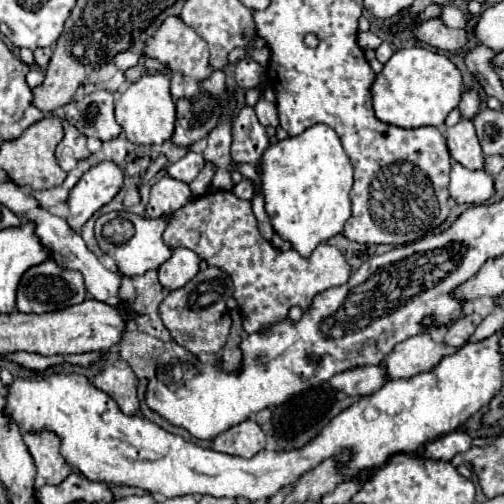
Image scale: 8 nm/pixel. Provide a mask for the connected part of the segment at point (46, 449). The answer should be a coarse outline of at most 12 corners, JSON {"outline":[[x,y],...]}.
{"outline":[[25,432],[37,464],[35,488],[73,472],[55,432]]}

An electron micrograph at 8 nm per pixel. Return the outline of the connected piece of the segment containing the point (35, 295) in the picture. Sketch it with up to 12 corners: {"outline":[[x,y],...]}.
{"outline":[[53,260],[31,266],[19,312],[51,312],[85,300],[83,276]]}

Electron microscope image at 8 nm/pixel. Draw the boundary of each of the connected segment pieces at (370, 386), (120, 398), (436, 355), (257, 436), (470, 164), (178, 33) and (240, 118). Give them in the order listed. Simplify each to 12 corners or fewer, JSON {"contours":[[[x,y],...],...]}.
{"contours":[[[383,364],[339,372],[329,384],[347,396],[373,394],[385,382]],[[107,364],[93,380],[125,414],[139,414],[137,376]],[[429,332],[397,344],[385,358],[389,378],[429,372],[459,348]],[[255,420],[213,438],[213,450],[251,458],[265,448]],[[471,120],[445,128],[451,158],[469,170],[483,168]],[[179,16],[143,44],[143,56],[171,70],[171,96],[203,94],[207,44]],[[251,106],[233,122],[231,158],[257,166],[269,136]]]}

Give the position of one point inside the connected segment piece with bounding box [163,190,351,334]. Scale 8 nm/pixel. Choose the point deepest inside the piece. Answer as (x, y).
(221, 228)

